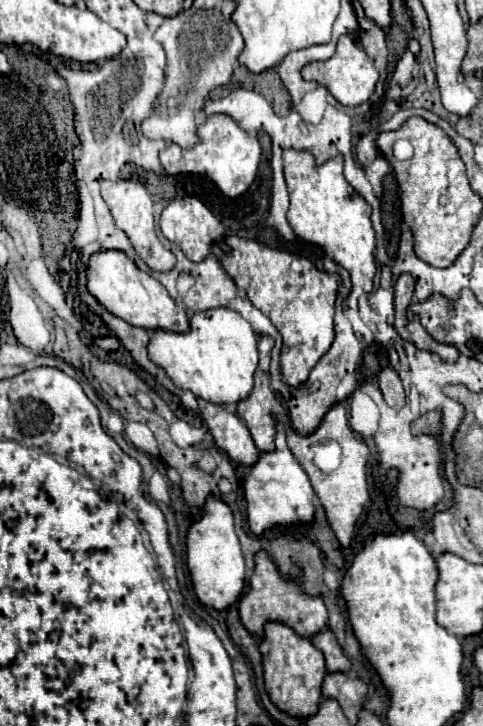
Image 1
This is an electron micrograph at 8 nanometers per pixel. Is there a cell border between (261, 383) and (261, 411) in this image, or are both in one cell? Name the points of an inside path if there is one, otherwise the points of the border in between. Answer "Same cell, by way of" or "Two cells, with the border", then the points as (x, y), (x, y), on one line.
Same cell, by way of (253, 398)

